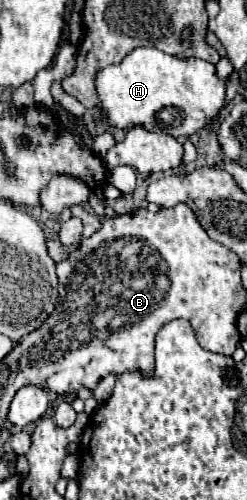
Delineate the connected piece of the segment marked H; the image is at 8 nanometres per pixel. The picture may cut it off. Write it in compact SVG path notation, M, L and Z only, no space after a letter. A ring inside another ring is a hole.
M138 47L118 65L98 69L94 85L102 123L120 131L142 125L146 131L172 137L188 137L200 131L222 109L226 93L226 85L218 79L212 63L202 59L182 61L156 47Z

